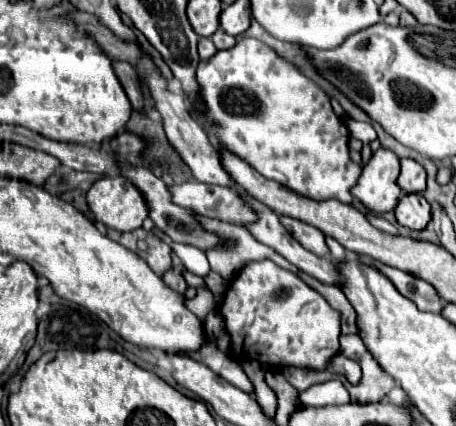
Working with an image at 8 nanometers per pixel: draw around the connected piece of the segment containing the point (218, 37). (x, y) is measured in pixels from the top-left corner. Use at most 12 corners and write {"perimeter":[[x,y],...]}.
{"perimeter":[[216,30],[212,42],[218,50],[230,50],[236,38]]}

